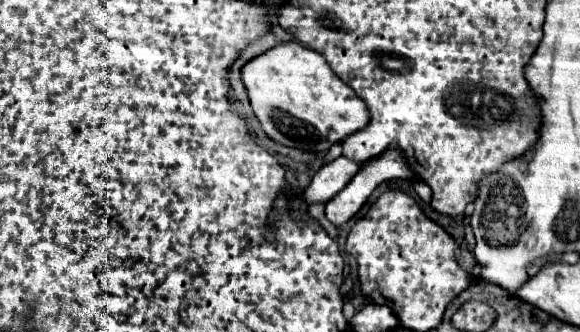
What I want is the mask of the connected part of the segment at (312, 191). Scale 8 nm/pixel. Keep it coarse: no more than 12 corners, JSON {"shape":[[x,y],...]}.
{"shape":[[346,157],[326,163],[302,193],[306,205],[326,203],[358,173]]}

